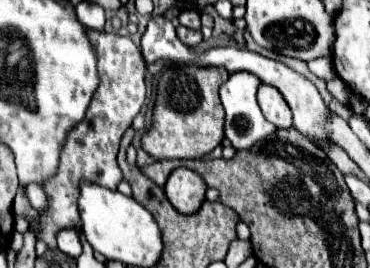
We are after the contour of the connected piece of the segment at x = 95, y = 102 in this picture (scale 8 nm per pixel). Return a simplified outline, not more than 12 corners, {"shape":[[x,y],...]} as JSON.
{"shape":[[90,27],[100,85],[66,135],[30,227],[50,251],[80,229],[82,181],[122,181],[118,145],[146,99],[130,37]]}

